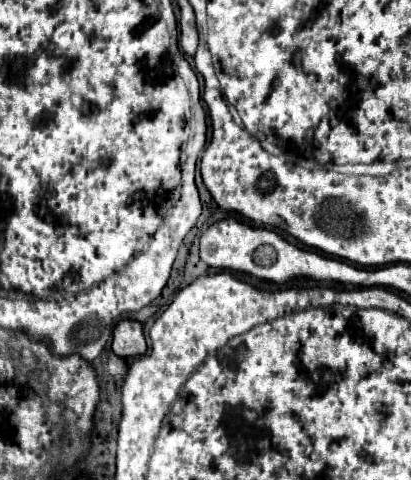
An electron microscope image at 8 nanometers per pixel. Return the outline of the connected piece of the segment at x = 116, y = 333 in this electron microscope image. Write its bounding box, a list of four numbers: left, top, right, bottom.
[111,319,147,359]

